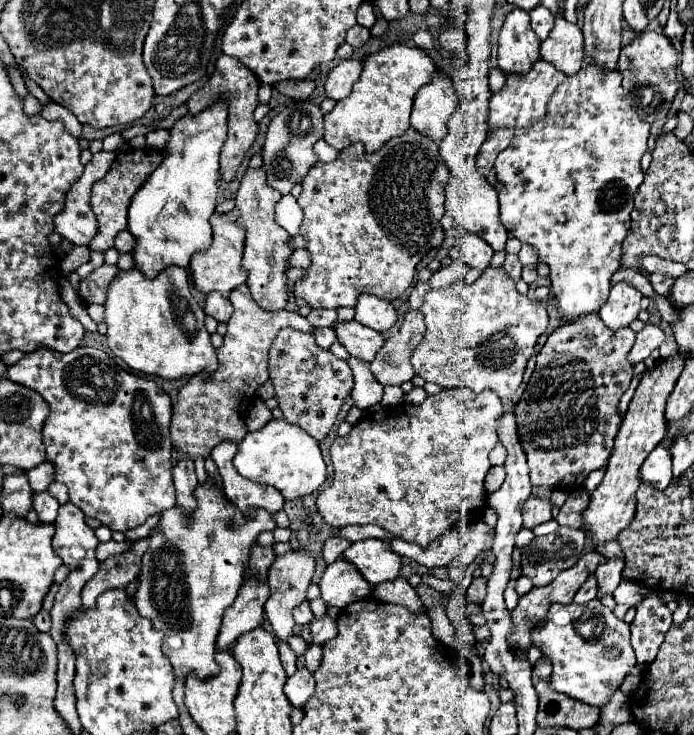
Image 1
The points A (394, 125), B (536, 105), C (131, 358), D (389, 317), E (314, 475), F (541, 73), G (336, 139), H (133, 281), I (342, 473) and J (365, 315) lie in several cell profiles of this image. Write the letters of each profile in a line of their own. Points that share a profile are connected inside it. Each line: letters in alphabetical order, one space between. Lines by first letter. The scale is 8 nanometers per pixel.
A G
B F
C H
D J
E
I

